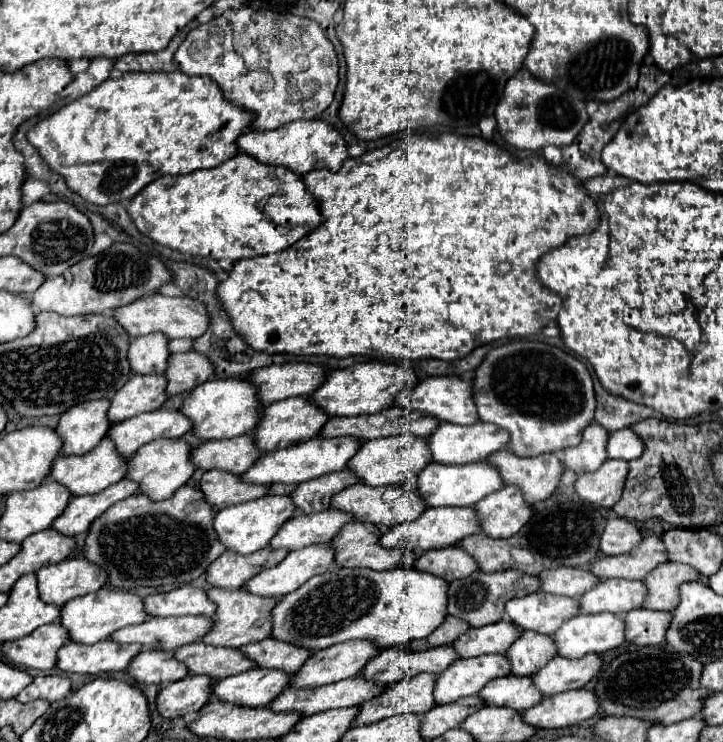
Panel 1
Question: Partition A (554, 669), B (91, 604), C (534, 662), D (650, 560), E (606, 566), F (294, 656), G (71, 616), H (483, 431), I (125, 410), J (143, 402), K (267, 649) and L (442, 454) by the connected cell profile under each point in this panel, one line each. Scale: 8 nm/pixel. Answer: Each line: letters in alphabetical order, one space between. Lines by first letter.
A
B G
C
D E
F K
H L
I J

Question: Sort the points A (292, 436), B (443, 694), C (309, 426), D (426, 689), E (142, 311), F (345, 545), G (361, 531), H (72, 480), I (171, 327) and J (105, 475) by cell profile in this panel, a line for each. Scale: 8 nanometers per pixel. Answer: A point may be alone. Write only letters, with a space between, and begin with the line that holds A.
A C
B
D
E I
F G
H J

